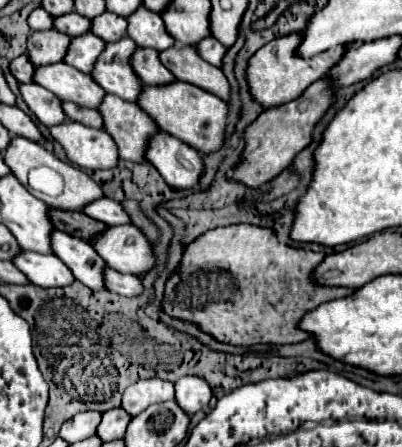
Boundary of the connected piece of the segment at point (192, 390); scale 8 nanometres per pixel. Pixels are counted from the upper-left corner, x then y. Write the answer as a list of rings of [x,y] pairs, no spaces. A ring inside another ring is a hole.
[[[184,376],[176,380],[174,388],[176,388],[176,398],[174,398],[176,404],[190,416],[206,408],[212,398],[212,390],[208,382],[198,376]]]

